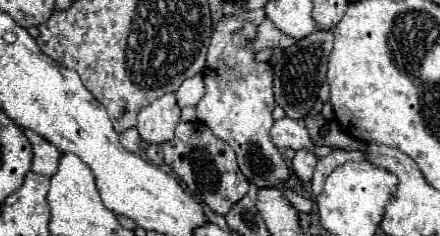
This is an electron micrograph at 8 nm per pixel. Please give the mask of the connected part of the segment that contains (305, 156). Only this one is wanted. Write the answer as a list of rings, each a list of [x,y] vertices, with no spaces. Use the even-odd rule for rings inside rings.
[[[297,150],[293,160],[291,160],[291,168],[293,168],[293,174],[301,180],[301,182],[309,182],[311,176],[313,176],[313,170],[315,170],[315,164],[317,164],[317,158],[313,152],[309,150]]]

